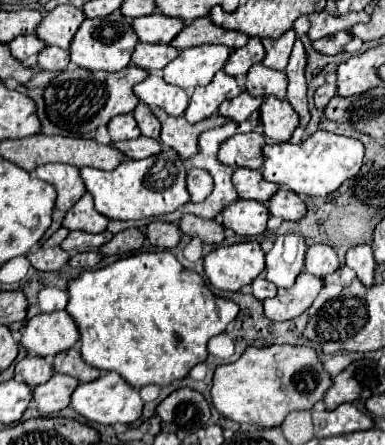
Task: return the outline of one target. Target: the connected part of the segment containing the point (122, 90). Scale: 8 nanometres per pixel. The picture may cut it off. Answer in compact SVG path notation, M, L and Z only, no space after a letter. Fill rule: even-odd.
M127 66L119 72L95 72L95 70L83 70L83 68L63 70L43 90L47 118L53 124L57 124L61 130L71 132L73 136L89 134L97 130L97 126L107 124L113 116L133 112L139 100L131 92L131 88L143 78L147 78L147 72L135 66Z

